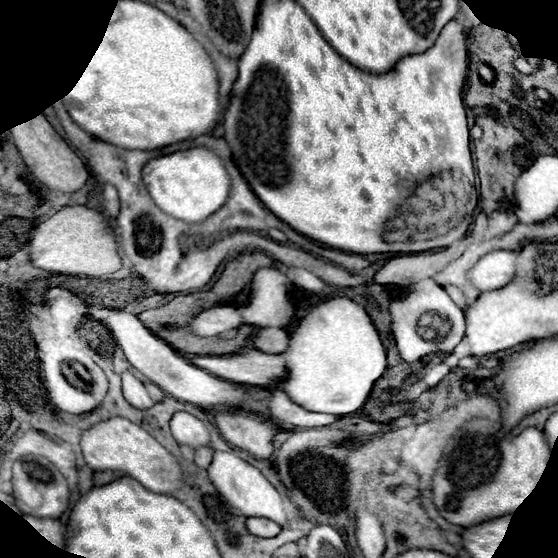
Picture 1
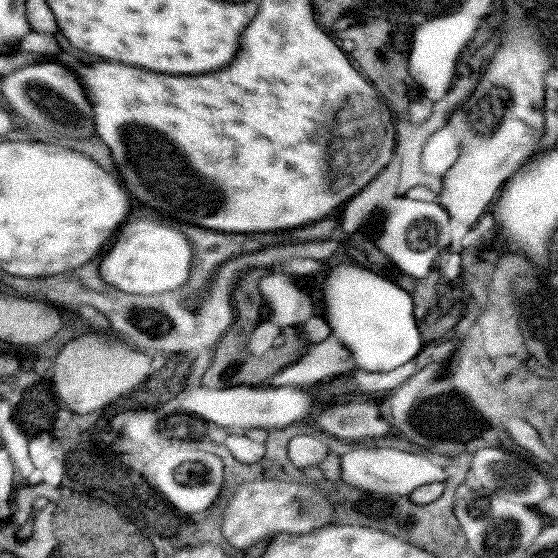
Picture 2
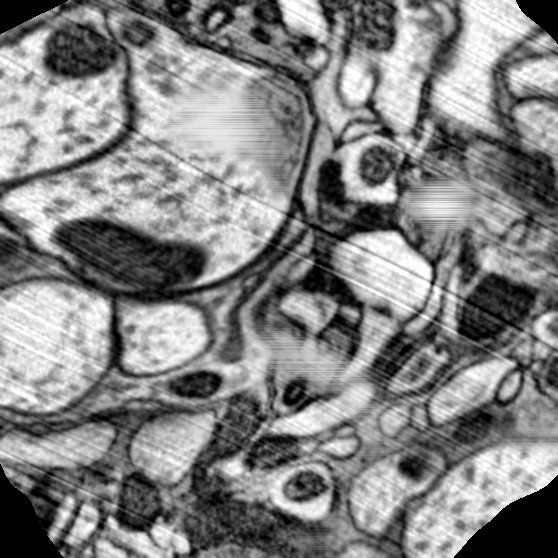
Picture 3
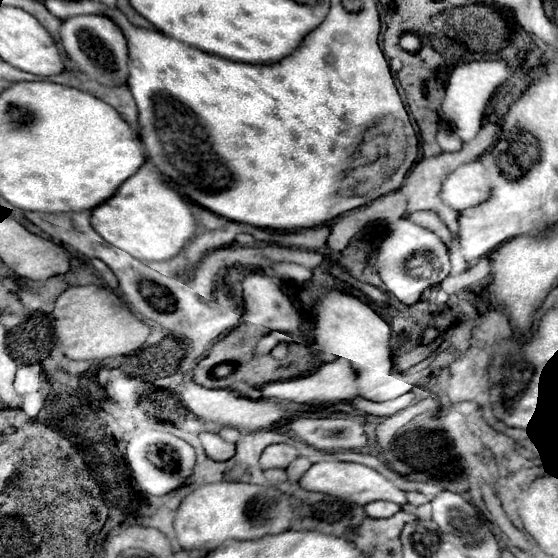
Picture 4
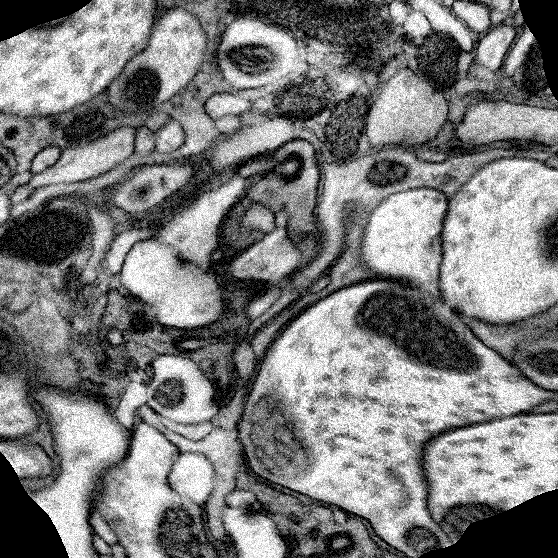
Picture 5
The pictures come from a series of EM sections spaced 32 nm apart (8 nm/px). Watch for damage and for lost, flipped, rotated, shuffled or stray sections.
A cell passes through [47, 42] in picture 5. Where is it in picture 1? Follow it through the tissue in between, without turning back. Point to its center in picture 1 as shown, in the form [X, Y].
[121, 529]

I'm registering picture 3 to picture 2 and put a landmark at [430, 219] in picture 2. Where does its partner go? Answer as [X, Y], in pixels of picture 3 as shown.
[375, 149]

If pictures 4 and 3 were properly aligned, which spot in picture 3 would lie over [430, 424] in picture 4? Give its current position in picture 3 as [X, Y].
[475, 282]

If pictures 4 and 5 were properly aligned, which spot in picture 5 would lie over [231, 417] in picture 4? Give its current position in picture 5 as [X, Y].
[242, 138]

